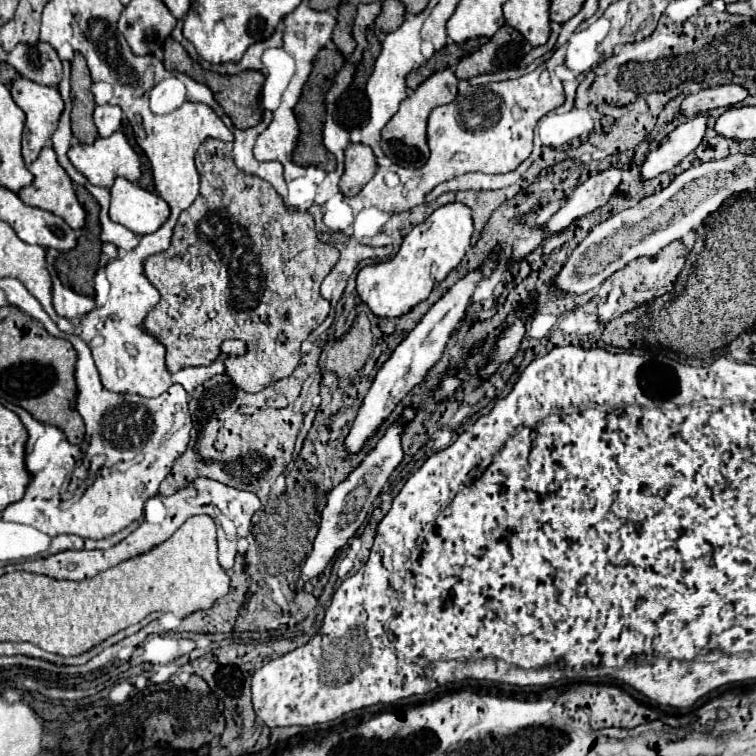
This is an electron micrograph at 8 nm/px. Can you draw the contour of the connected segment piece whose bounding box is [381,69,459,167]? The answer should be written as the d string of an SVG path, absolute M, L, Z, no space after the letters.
M451 69L435 71L409 97L405 97L405 101L401 101L399 111L389 119L389 123L385 125L385 129L381 133L381 149L393 163L397 163L401 167L421 167L427 161L427 157L429 157L429 147L427 147L427 139L425 139L427 117L429 117L431 109L451 103L455 99L457 83L459 81Z

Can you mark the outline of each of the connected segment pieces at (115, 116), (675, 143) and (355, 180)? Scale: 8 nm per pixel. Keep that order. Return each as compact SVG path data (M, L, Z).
M97 105L93 119L95 119L95 125L99 129L99 135L109 137L121 125L121 109L115 105Z
M697 115L685 121L683 125L675 127L671 135L667 135L663 143L647 155L641 167L641 179L653 179L659 173L665 173L675 165L679 165L689 153L693 153L699 147L699 143L703 141L705 129L707 129L705 115Z
M349 143L345 149L345 173L339 181L339 189L343 195L353 197L357 195L365 183L375 175L375 155L369 145L363 143Z

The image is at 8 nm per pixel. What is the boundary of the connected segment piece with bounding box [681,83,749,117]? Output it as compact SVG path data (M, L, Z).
M737 83L709 87L709 89L699 91L697 95L689 95L681 103L681 113L691 117L695 113L707 113L707 111L717 109L717 107L733 107L733 105L745 101L747 95L749 95L747 87L737 85Z

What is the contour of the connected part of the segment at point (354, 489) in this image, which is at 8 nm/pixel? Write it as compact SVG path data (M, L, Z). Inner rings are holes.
M409 405L401 411L401 415L397 417L397 421L387 427L385 435L375 443L375 447L365 455L365 459L347 475L347 479L343 483L339 483L331 493L329 493L329 499L327 499L327 505L321 513L321 525L319 525L319 533L313 541L313 551L309 553L307 561L305 561L305 567L301 571L301 579L297 581L297 589L303 587L303 583L307 579L313 579L317 577L319 573L323 573L325 565L333 559L333 555L355 535L355 531L361 527L361 523L365 521L367 517L367 511L369 507L373 505L373 501L377 499L377 495L381 493L381 489L387 485L393 469L403 461L403 445L401 445L401 437L403 437L403 431L405 431L405 425L409 425L415 417L417 417L417 411L419 407L415 405Z

